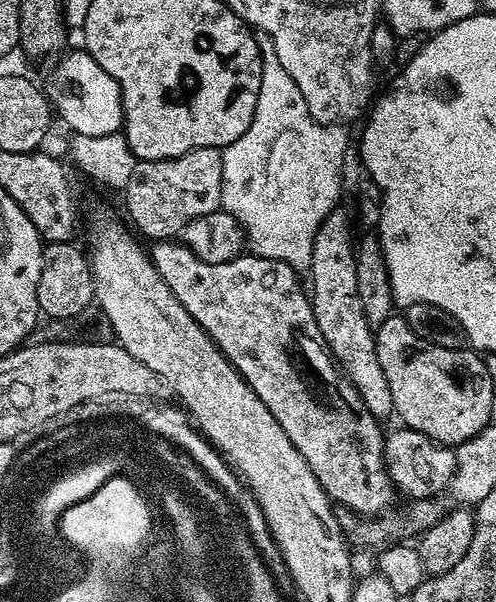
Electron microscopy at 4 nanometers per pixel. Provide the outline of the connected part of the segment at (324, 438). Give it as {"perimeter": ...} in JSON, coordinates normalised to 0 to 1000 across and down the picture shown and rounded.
{"perimeter":[[[319,399],[304,409],[310,410],[300,410],[302,430],[323,458],[331,458],[339,478],[347,478],[355,498],[363,498],[379,525],[387,525],[387,532],[411,545],[411,551],[478,611],[480,623],[500,636],[508,651],[532,664],[540,684],[548,684],[565,711],[581,718],[581,731],[589,731],[605,757],[621,764],[621,777],[629,777],[637,797],[645,797],[657,812],[657,822],[685,841],[690,837],[722,854],[738,854],[730,857],[762,857],[784,849],[798,809],[778,782],[772,703],[750,684],[742,684],[706,630],[665,593],[665,583],[631,553],[625,556],[609,543],[623,543],[631,537],[633,512],[627,490],[613,480],[611,463],[609,468],[601,463],[607,462],[603,450],[565,432],[522,429],[518,422],[502,419],[482,422],[464,435],[419,439],[359,399]]]}

